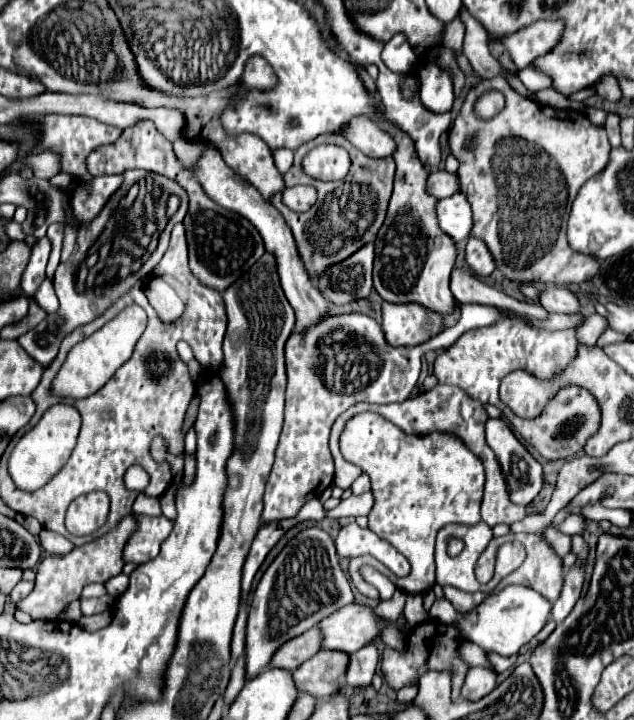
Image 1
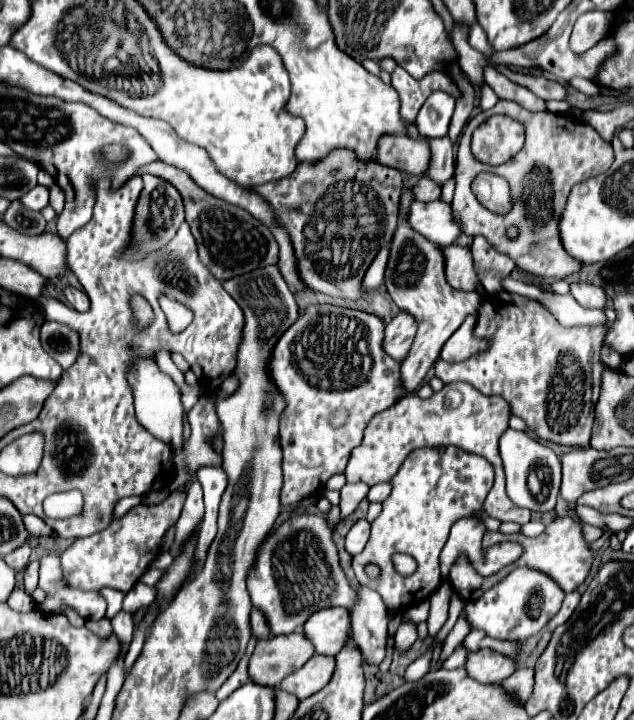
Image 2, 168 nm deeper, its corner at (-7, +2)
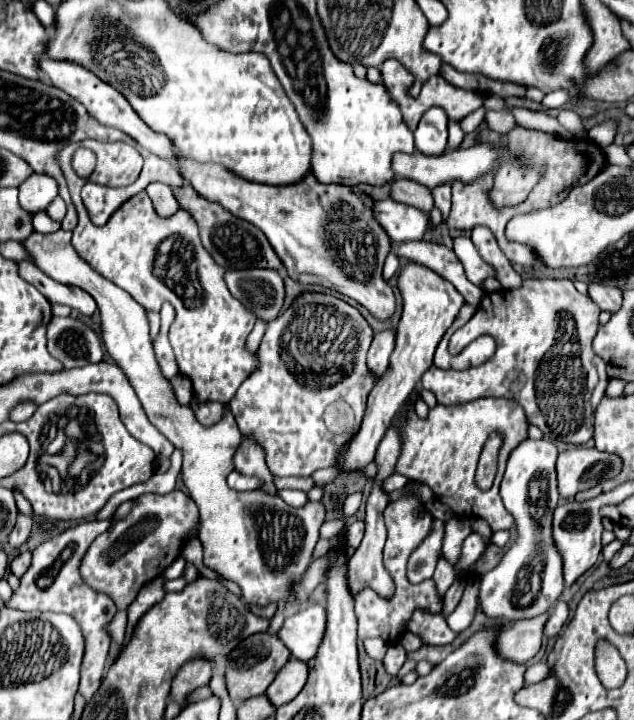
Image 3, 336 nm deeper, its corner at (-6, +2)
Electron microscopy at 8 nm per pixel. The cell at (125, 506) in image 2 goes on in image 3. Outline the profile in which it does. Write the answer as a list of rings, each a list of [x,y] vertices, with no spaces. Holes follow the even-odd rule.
[[[113,517],[105,521],[83,521],[41,543],[33,551],[33,561],[29,571],[21,577],[21,587],[13,593],[11,601],[7,603],[9,607],[15,607],[19,611],[53,611],[53,613],[69,613],[71,617],[75,617],[75,621],[81,625],[81,631],[87,639],[87,651],[83,657],[81,687],[79,687],[79,693],[87,701],[95,695],[95,691],[101,685],[105,659],[111,651],[111,639],[105,633],[105,625],[113,619],[117,607],[109,595],[99,593],[83,583],[79,575],[79,559],[85,555],[93,539],[105,533],[111,527],[111,523],[113,523]]]

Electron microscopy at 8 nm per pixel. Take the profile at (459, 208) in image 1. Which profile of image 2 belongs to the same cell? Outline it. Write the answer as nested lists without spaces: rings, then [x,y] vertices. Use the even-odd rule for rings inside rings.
[[[412,201],[408,209],[408,225],[414,231],[420,231],[420,235],[424,235],[428,241],[438,245],[450,245],[462,233],[454,223],[452,207],[442,201]]]

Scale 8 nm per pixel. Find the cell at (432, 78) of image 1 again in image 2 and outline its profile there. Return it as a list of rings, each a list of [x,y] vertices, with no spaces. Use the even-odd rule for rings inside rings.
[[[434,91],[422,105],[416,117],[416,129],[426,139],[438,139],[448,133],[448,123],[454,113],[454,99],[444,91]]]

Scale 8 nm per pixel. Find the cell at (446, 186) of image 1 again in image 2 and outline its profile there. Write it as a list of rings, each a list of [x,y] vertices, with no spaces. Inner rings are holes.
[[[420,177],[420,181],[412,187],[414,199],[422,201],[422,203],[436,201],[440,197],[440,191],[442,191],[442,187],[438,187],[436,183],[432,183],[432,179],[428,179],[428,177]]]

